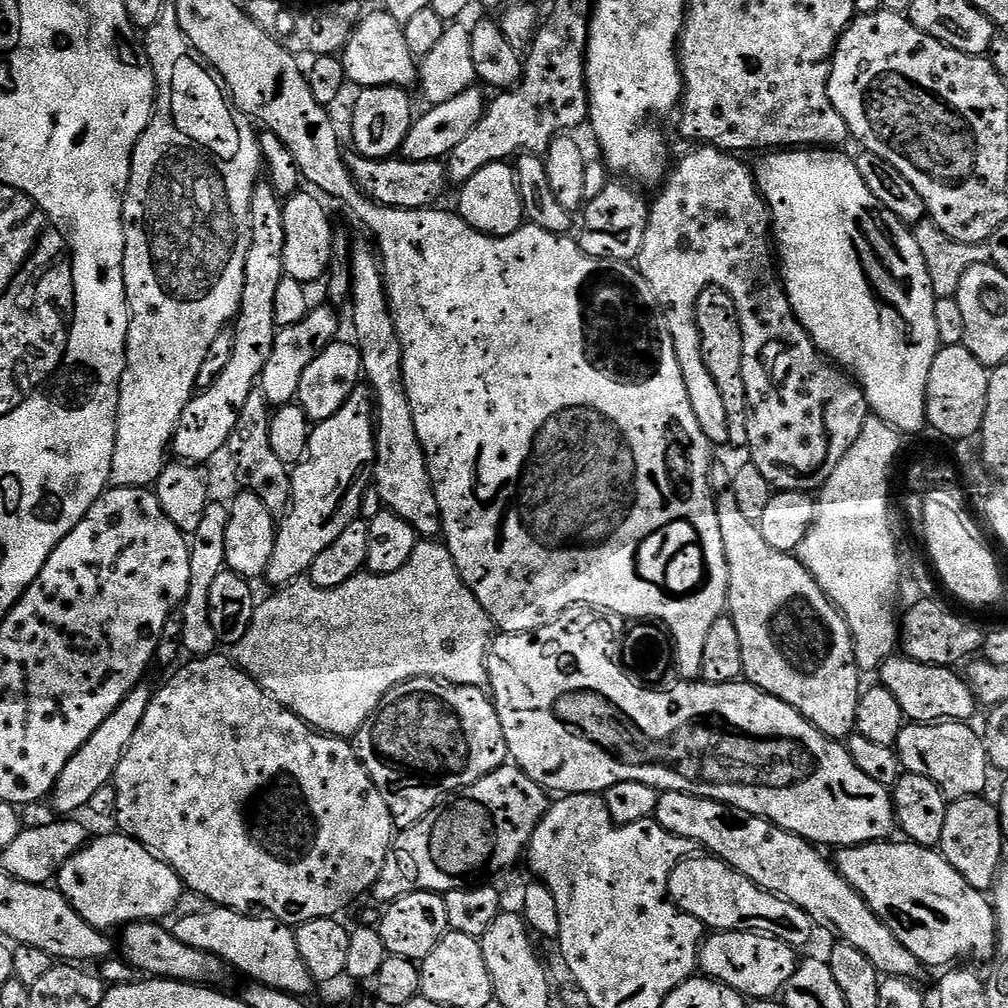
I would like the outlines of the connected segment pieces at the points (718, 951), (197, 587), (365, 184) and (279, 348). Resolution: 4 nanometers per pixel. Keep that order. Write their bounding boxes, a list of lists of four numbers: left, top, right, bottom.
[[698,931,798,1001],[180,501,229,658],[344,150,446,210],[258,307,340,406]]

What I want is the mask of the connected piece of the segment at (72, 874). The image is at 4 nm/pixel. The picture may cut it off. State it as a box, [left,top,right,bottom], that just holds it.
[58,834,186,930]

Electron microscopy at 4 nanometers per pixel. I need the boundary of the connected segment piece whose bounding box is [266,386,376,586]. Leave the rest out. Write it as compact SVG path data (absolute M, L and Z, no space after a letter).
M357 386L350 394L350 398L346 398L346 402L342 406L342 410L338 410L338 414L334 414L330 418L319 421L309 431L308 434L308 451L304 453L303 460L291 469L292 474L292 503L288 506L288 513L279 521L276 529L276 541L274 542L274 554L270 554L270 566L266 573L266 580L276 584L272 586L283 586L293 583L305 575L311 569L314 558L318 558L318 554L322 554L322 550L326 550L326 546L330 546L330 542L334 542L334 538L338 538L338 534L342 534L342 530L346 530L346 526L350 526L350 522L360 516L360 499L363 498L363 491L373 483L374 469L376 467L376 417L368 414L368 416L360 416L360 412L371 413L374 408L374 397L367 387Z

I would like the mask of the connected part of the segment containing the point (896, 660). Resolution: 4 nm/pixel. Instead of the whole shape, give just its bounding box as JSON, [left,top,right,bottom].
[878,654,978,724]

